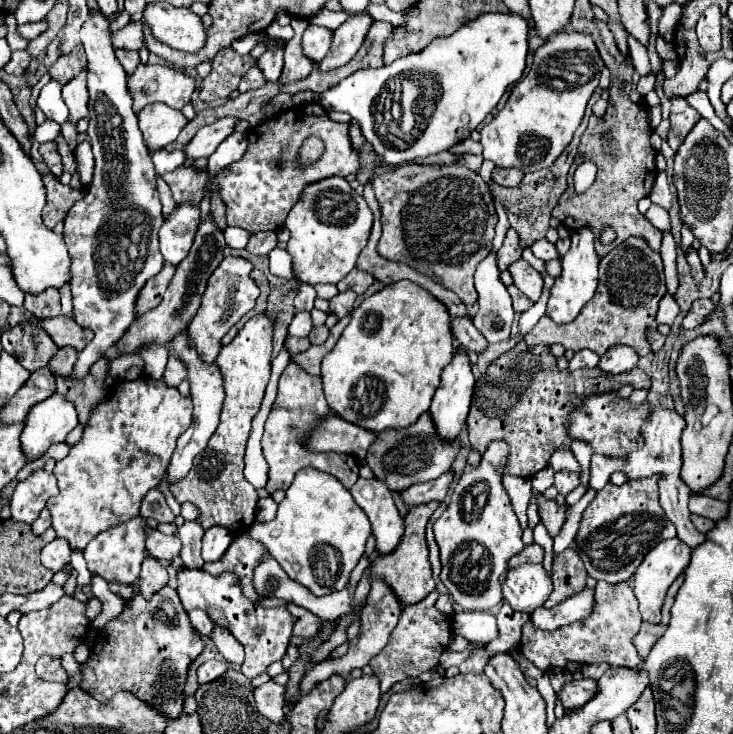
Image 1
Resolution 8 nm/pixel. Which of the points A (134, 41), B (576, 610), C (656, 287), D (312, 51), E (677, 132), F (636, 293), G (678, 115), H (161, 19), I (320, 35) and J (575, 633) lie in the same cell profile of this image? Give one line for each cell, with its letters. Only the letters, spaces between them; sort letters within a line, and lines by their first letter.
A
B
C F
D I
E G
H
J

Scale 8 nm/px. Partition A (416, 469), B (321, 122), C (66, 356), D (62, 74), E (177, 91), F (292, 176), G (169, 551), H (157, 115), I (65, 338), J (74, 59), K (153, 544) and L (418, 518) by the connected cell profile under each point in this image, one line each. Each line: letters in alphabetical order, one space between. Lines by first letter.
A
B F
C
D J
E
G K
H
I
L

